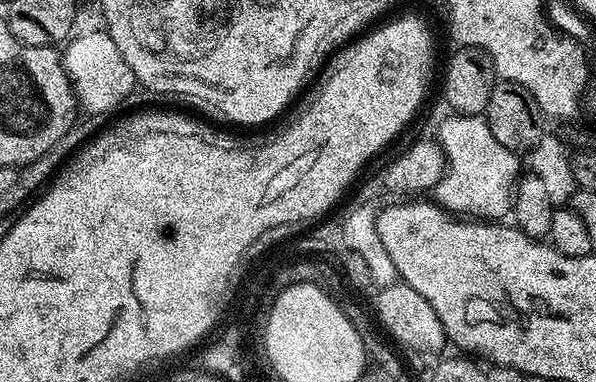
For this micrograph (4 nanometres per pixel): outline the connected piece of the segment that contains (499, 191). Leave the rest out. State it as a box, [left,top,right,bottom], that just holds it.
[432,114,522,221]

